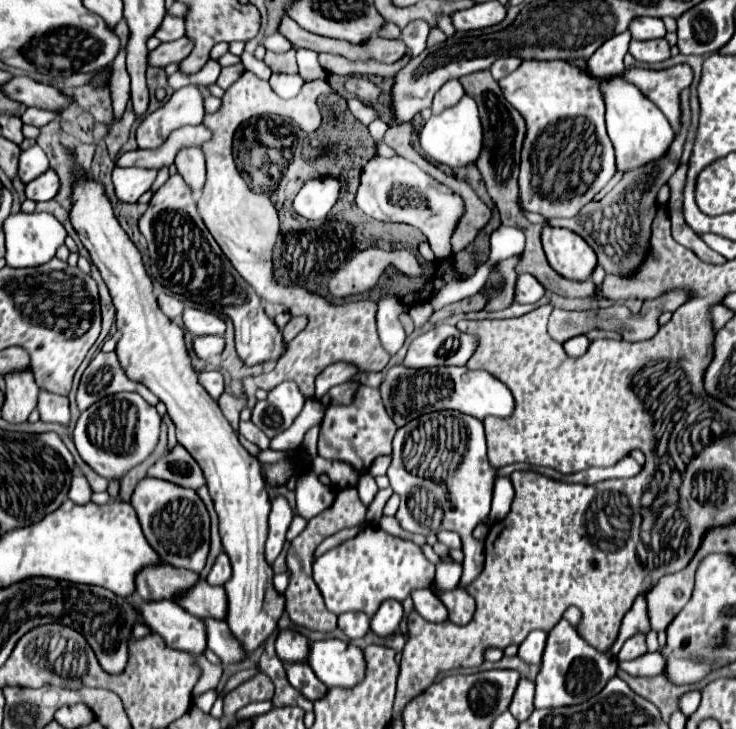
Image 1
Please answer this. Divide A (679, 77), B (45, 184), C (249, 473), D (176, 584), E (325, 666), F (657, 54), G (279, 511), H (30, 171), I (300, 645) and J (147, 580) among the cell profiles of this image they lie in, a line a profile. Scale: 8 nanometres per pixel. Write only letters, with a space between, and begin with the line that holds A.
A
B
C
D J
E
F
G
H
I

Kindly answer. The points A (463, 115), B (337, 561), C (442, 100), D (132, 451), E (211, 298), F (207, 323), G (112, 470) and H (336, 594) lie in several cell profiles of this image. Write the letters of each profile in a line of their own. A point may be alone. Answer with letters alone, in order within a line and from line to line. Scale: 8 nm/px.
A
B H
C
D G
E
F

